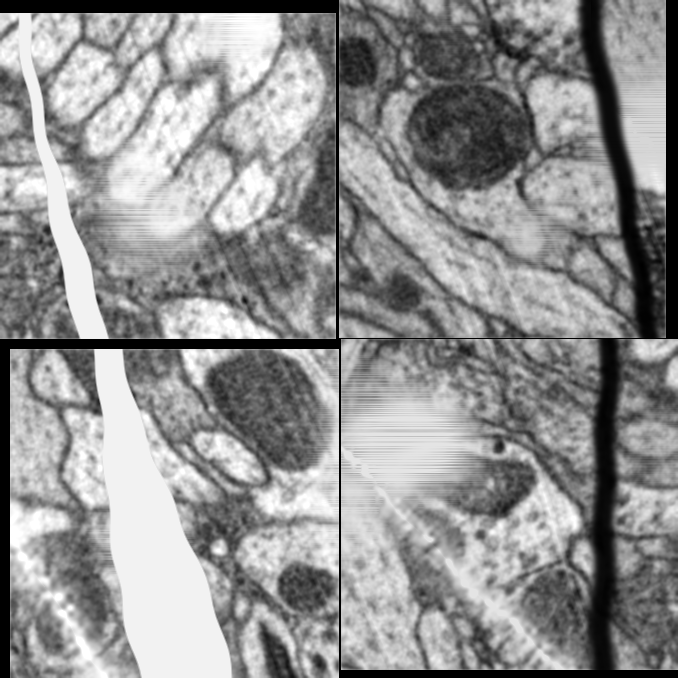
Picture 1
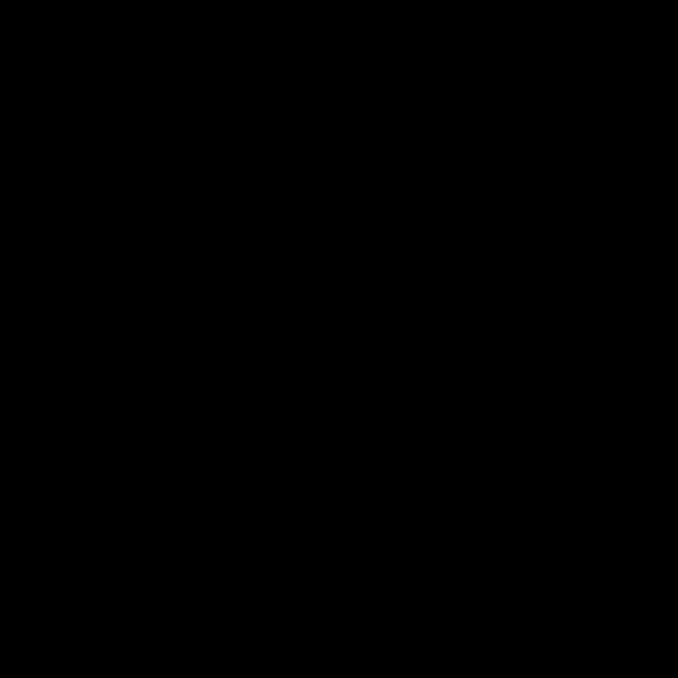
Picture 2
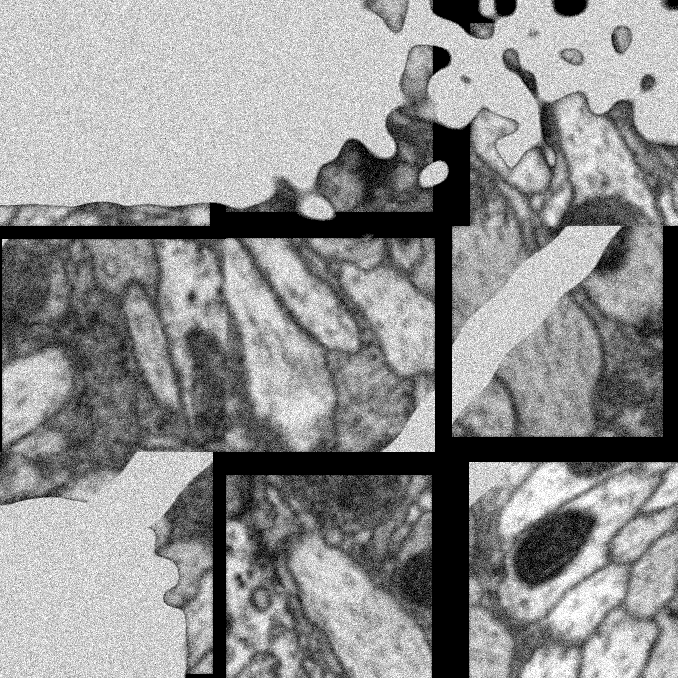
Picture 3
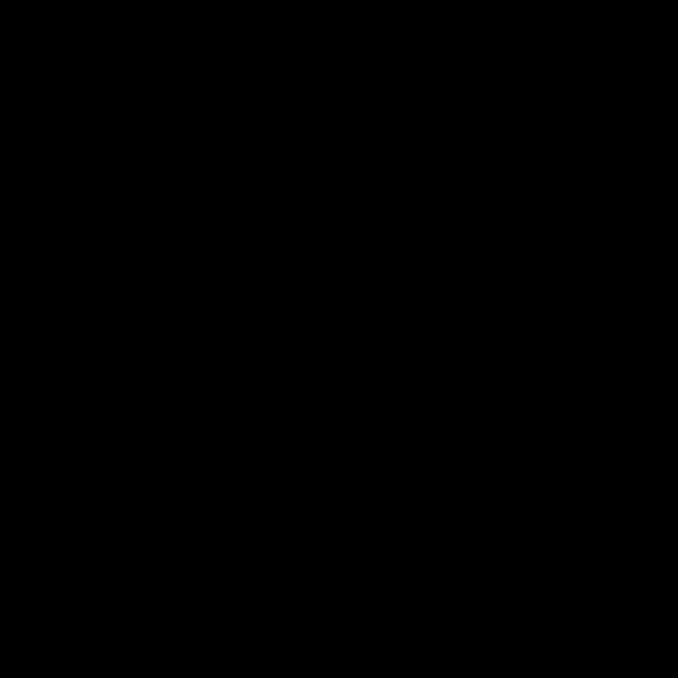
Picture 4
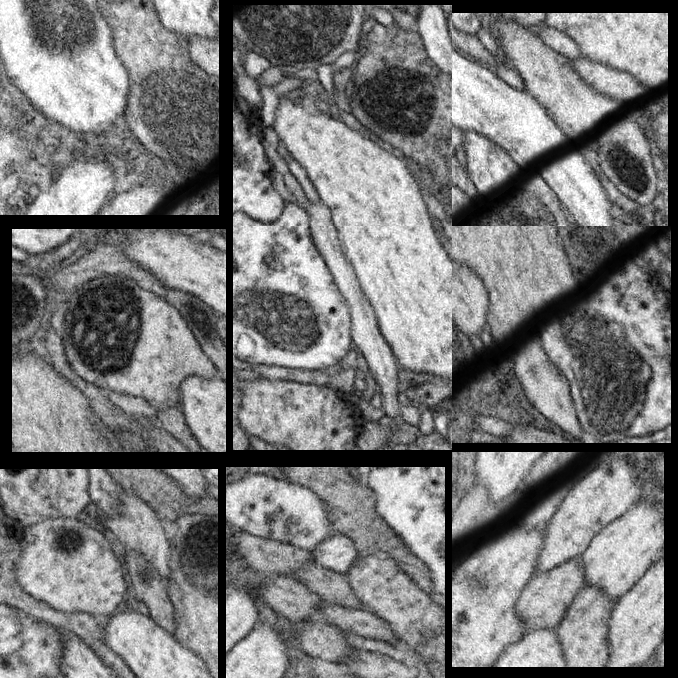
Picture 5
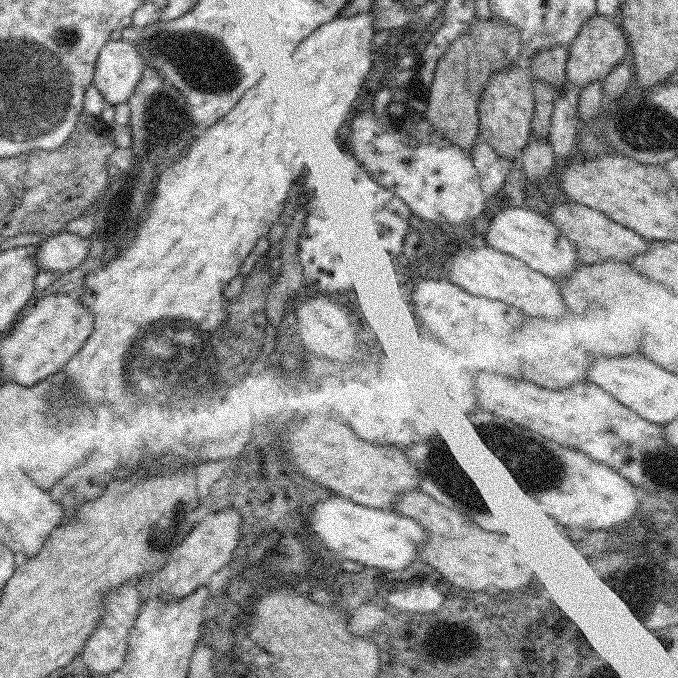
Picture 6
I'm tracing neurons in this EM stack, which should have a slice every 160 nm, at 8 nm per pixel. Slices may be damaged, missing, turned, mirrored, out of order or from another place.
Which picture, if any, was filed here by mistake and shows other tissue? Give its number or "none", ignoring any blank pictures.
none

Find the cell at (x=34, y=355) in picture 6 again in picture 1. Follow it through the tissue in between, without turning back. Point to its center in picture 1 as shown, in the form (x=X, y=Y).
(x=581, y=196)

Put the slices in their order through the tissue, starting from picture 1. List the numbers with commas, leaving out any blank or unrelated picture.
1, 5, 3, 6

